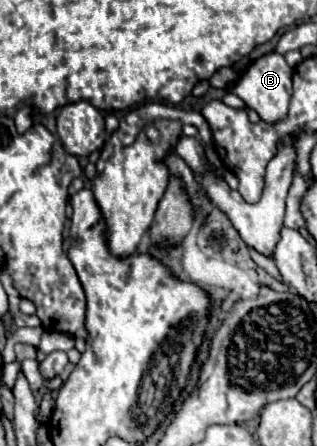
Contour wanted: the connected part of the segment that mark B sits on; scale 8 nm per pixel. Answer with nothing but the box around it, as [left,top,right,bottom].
[228,52,294,122]

